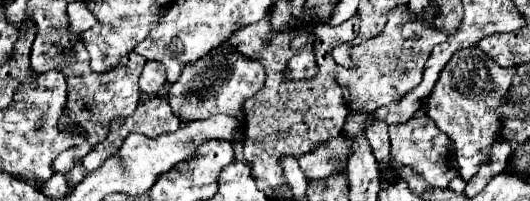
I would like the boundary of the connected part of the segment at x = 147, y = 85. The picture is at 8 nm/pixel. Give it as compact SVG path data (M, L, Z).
M146 62L144 72L140 76L140 90L146 94L156 94L166 86L166 72L160 62Z

